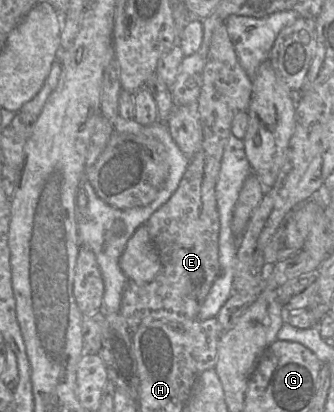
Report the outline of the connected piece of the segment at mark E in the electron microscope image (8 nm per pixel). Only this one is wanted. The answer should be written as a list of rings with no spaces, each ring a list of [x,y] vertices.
[[[223,21],[223,23],[216,28],[212,37],[209,54],[207,56],[207,62],[204,68],[203,86],[201,89],[199,99],[197,101],[197,108],[198,108],[200,121],[201,121],[202,129],[203,129],[203,142],[201,145],[201,148],[190,159],[187,169],[175,192],[172,194],[172,196],[169,198],[169,200],[166,203],[164,203],[155,212],[152,213],[148,221],[146,222],[149,236],[160,257],[160,270],[158,274],[156,275],[156,277],[149,283],[137,283],[135,281],[128,280],[128,283],[123,292],[120,313],[122,317],[124,318],[124,320],[126,321],[130,331],[135,330],[137,327],[139,327],[142,323],[146,321],[155,321],[155,320],[165,322],[176,328],[188,328],[190,322],[194,319],[197,319],[199,309],[201,305],[203,304],[206,296],[208,295],[212,285],[214,284],[219,272],[220,220],[219,220],[219,213],[217,209],[215,190],[216,190],[216,184],[217,184],[219,172],[221,169],[222,158],[223,158],[227,141],[231,135],[231,124],[232,124],[233,118],[235,117],[237,113],[248,110],[251,99],[252,99],[252,92],[253,92],[253,80],[247,75],[245,70],[242,68],[236,53],[235,45],[227,32],[225,21]]]

